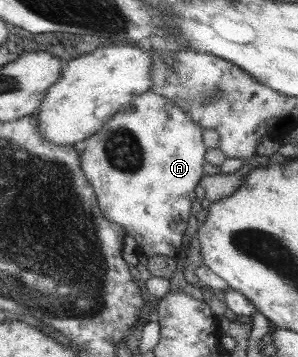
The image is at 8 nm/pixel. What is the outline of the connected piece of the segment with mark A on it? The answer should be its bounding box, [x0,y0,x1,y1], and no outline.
[79,91,206,258]

